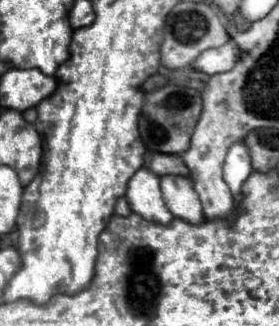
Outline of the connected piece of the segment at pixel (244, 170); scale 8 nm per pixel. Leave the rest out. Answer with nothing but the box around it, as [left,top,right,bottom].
[223,140,253,194]

